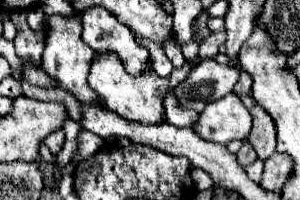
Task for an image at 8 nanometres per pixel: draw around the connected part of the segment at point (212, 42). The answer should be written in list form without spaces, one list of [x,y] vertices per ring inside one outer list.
[[[219,31],[219,33],[211,33],[207,37],[207,41],[201,43],[201,49],[199,49],[199,55],[201,55],[201,61],[203,59],[213,59],[219,51],[219,45],[225,43],[225,37],[227,37],[227,31]]]

